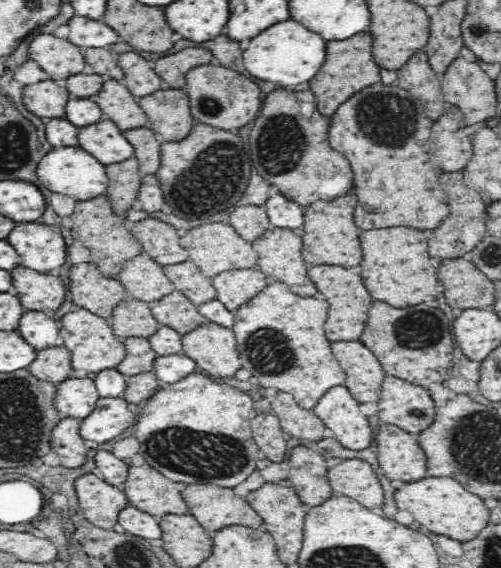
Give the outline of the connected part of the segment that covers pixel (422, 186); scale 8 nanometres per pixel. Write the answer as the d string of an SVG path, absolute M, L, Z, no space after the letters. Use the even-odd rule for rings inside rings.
M376 84L352 96L352 100L340 106L338 112L332 116L330 144L350 160L354 170L354 186L358 196L358 206L356 206L358 228L374 230L374 228L388 228L388 226L412 226L420 230L434 230L440 226L442 220L446 220L450 210L446 204L446 194L440 190L438 172L434 170L432 162L426 164L428 158L426 152L422 150L424 142L430 140L430 130L434 122L424 114L423 104L424 101L420 97L412 96L402 88Z

